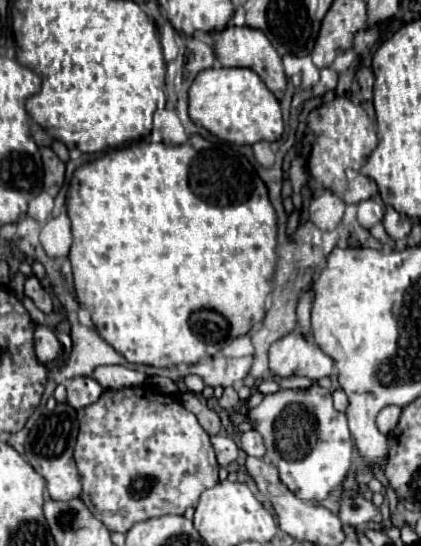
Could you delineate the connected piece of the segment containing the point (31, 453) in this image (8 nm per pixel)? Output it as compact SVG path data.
M58 404L50 414L42 416L28 434L26 458L32 464L32 468L40 476L44 476L46 488L48 488L48 494L52 500L66 502L66 500L78 498L78 494L82 490L78 472L76 472L76 464L72 460L76 434L78 434L78 420L76 420L76 410L70 408L70 404Z

